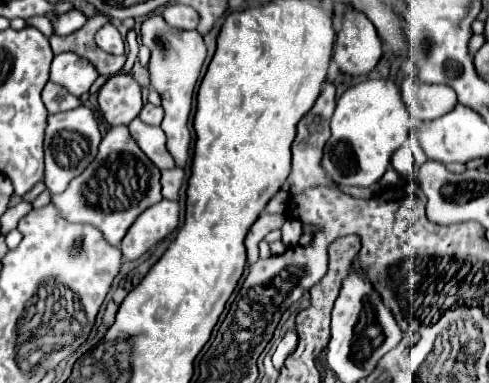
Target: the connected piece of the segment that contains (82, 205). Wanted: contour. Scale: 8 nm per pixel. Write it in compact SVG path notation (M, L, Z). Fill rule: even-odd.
M127 126L111 128L103 136L99 154L87 170L77 176L63 194L51 196L51 202L59 208L65 220L97 226L113 246L121 244L123 236L141 212L161 200L161 172L155 164L151 164L143 150L139 150Z

